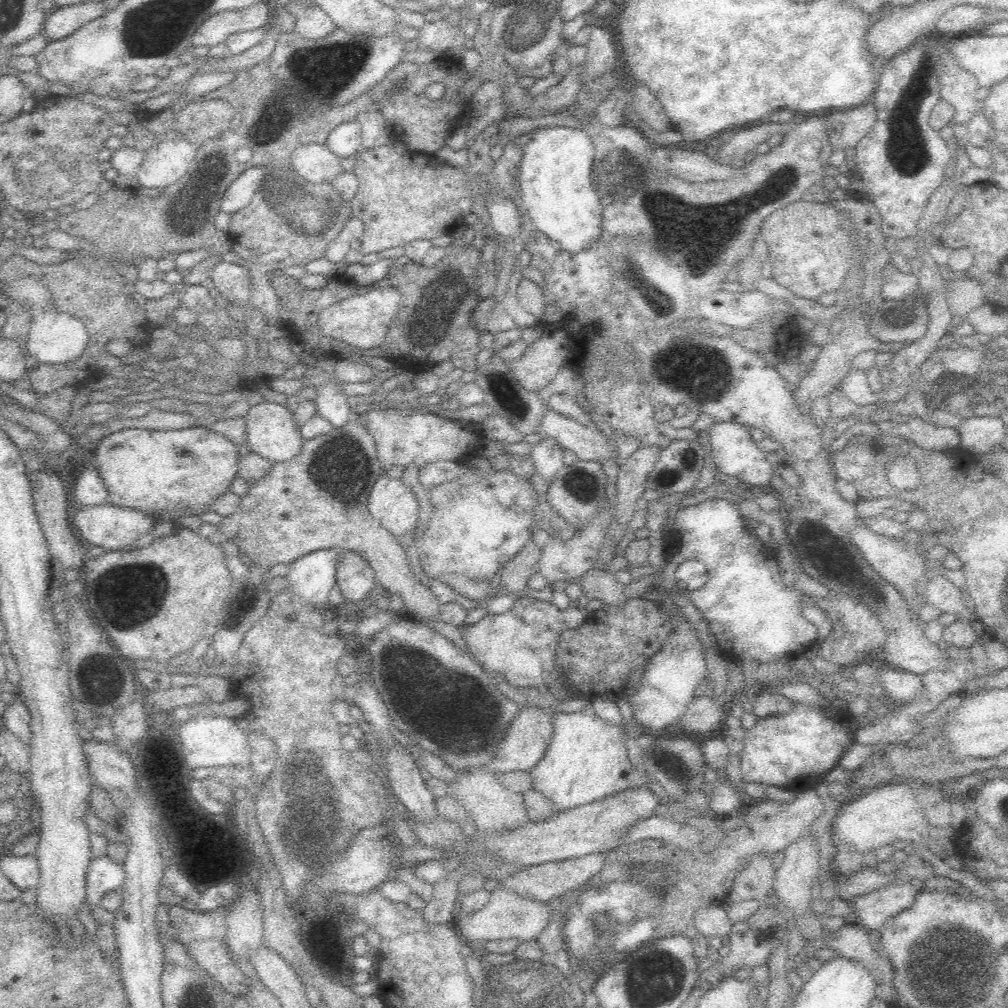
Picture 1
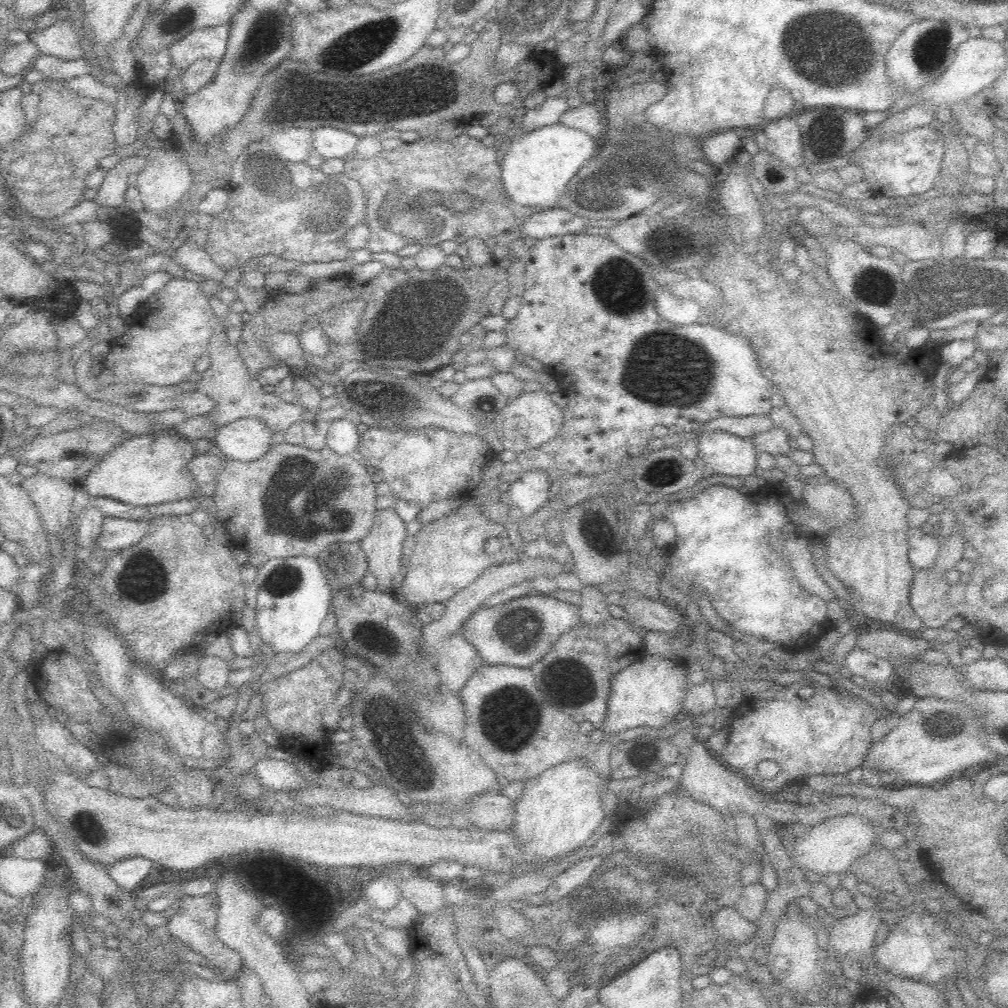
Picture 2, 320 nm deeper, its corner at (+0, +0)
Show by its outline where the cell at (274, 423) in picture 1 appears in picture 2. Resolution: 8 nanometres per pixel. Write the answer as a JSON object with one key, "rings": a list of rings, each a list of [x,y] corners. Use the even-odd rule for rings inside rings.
{"rings":[[[246,417],[222,426],[216,434],[216,442],[214,443],[228,460],[252,462],[252,460],[264,456],[268,452],[268,448],[272,446],[272,430],[268,430],[262,420],[258,420],[256,417]]]}

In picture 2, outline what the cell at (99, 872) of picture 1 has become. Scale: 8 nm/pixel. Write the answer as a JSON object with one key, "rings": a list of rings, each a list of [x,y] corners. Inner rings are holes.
{"rings":[[[132,857],[110,864],[108,871],[118,887],[130,892],[134,888],[141,888],[150,880],[147,872],[151,867],[152,862],[149,860],[142,857]]]}

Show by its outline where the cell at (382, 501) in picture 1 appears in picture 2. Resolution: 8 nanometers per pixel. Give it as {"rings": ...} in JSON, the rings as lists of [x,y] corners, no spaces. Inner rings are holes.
{"rings":[[[392,506],[385,510],[377,510],[373,518],[372,532],[358,542],[368,562],[368,573],[372,573],[379,591],[395,591],[393,578],[403,568],[410,536],[406,534],[406,523],[396,514]]]}

